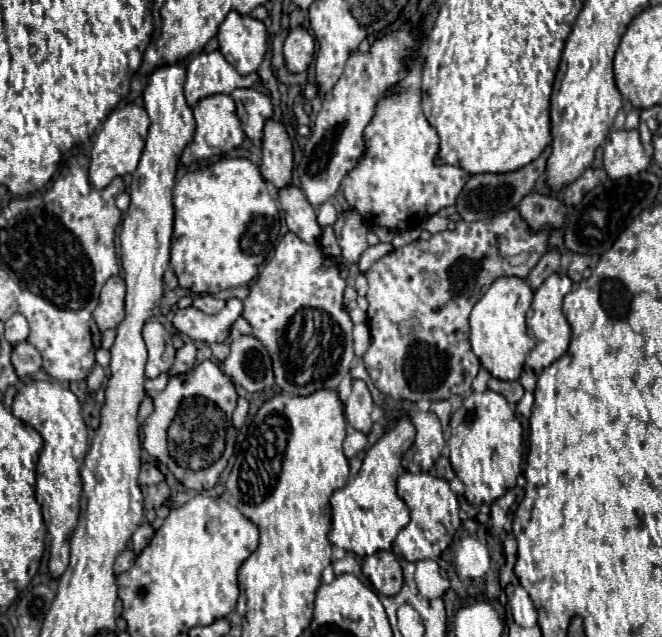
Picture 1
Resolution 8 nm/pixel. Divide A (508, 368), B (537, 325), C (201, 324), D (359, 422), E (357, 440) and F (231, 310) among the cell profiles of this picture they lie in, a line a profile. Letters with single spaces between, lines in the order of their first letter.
A
B
C F
D
E

